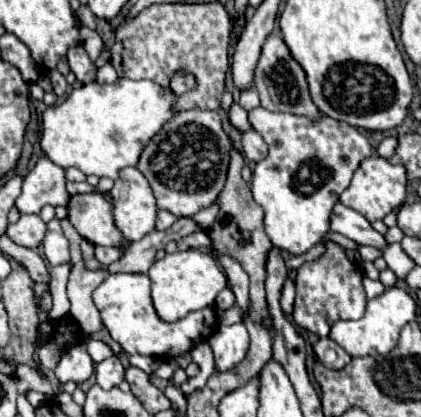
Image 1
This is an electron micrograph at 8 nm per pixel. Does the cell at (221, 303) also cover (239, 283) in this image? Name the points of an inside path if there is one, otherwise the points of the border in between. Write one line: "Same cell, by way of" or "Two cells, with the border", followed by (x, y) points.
Two cells, with the border (228, 287), (233, 290), (233, 293), (235, 294), (236, 303)

